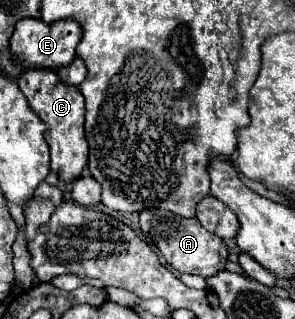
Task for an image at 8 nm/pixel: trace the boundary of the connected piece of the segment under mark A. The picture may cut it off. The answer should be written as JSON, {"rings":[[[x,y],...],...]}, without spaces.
{"rings":[[[143,209],[139,213],[139,227],[143,235],[161,251],[163,259],[181,273],[195,273],[201,277],[211,277],[217,271],[225,269],[227,261],[227,245],[221,237],[209,233],[201,223],[193,219],[185,219],[181,215],[169,213],[167,209]]]}

